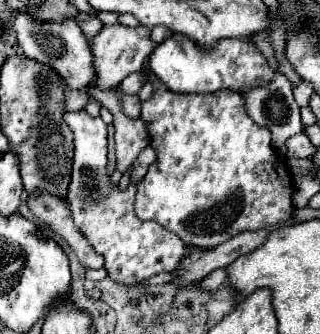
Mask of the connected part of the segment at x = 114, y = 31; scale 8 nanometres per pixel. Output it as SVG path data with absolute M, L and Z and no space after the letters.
M121 24L105 26L93 40L91 50L95 56L95 70L97 70L97 86L101 90L109 90L113 86L119 86L123 78L127 78L131 72L141 72L149 54L153 52L155 42L151 38L139 36L135 28L125 28Z

